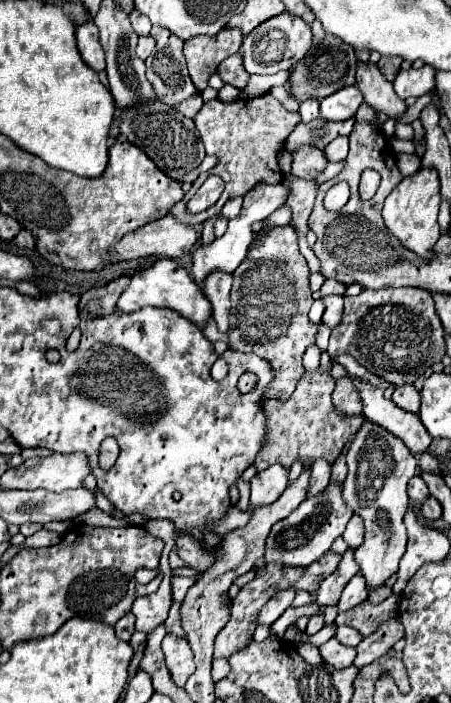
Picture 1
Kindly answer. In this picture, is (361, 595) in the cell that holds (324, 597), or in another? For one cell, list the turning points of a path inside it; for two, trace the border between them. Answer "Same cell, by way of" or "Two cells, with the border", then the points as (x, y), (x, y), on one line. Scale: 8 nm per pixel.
Two cells, with the border (336, 606), (347, 583), (360, 572)

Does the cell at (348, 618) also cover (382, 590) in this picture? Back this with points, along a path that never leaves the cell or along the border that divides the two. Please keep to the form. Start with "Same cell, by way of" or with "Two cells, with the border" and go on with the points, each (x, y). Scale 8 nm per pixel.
Two cells, with the border (368, 600), (368, 602), (372, 602), (372, 604), (379, 604), (394, 594)

